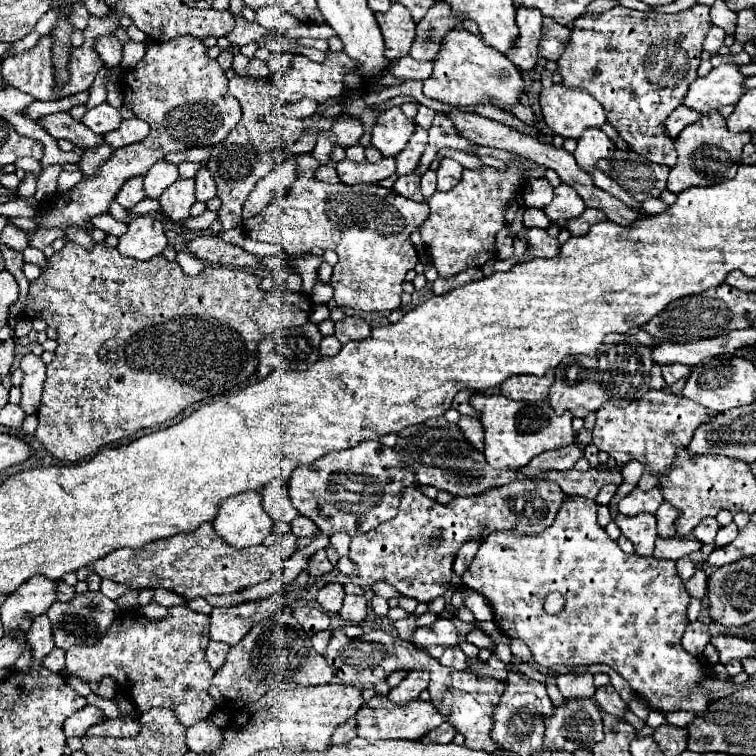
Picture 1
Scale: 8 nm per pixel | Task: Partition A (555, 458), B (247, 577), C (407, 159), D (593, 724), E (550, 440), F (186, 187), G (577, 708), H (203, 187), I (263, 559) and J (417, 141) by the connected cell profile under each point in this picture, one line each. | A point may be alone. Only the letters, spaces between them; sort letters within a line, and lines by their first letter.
A
B I
C J
D G
E
F
H

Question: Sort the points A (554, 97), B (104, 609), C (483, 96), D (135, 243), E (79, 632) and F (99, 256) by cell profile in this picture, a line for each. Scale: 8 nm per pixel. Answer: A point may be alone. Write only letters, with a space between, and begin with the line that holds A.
A
B E
C
D
F

